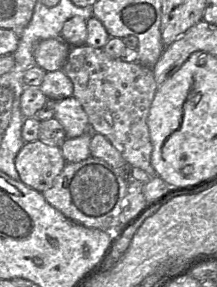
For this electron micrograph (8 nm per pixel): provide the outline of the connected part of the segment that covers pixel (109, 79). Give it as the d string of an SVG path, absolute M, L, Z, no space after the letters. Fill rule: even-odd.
M83 44L71 46L62 71L73 83L73 97L86 112L90 131L105 136L130 167L142 169L150 178L157 176L151 164L152 144L147 126L150 105L158 86L151 67L112 59L102 48Z

